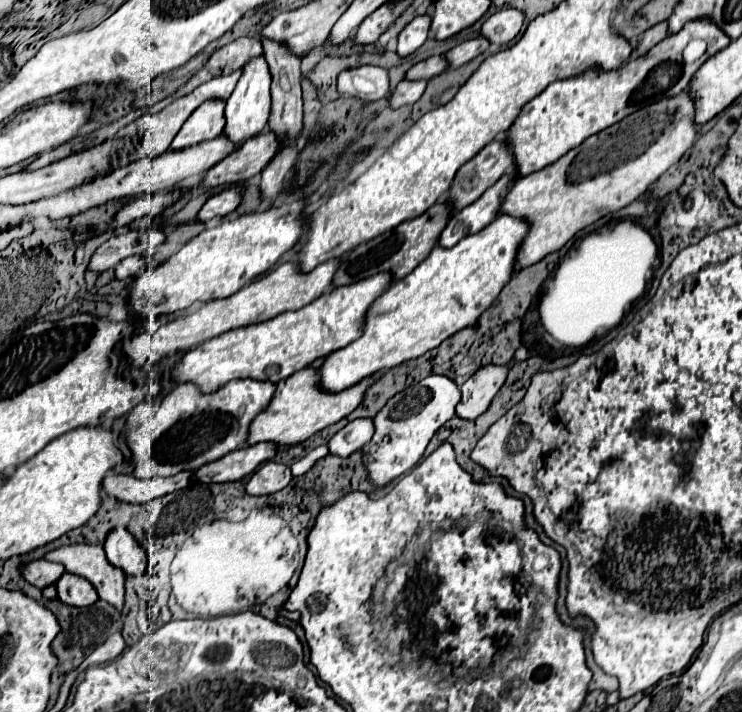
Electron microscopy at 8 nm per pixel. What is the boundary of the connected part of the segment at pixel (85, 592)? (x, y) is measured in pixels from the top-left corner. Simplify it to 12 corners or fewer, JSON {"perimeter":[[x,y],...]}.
{"perimeter":[[60,576],[58,598],[70,606],[92,606],[98,594],[82,576]]}

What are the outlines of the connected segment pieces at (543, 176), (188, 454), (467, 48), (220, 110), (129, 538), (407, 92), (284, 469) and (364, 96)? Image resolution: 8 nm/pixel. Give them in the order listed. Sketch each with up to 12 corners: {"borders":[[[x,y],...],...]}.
{"borders":[[[692,92],[522,176],[518,270],[644,196],[694,146]],[[192,382],[164,396],[134,476],[174,476],[242,448],[274,382]],[[484,36],[466,40],[444,54],[456,70],[488,50]],[[226,100],[200,104],[170,148],[180,150],[222,134]],[[126,528],[110,530],[104,550],[126,574],[144,574],[146,550]],[[400,80],[390,96],[390,108],[414,104],[426,80]],[[266,462],[252,474],[246,492],[272,494],[286,488],[286,464]],[[356,66],[338,74],[338,92],[360,100],[388,94],[388,72]]]}

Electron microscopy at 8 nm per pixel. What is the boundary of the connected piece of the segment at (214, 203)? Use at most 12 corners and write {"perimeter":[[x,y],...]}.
{"perimeter":[[242,188],[212,194],[196,220],[226,216],[240,204]]}

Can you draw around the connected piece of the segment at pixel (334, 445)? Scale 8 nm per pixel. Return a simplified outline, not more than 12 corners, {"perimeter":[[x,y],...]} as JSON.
{"perimeter":[[356,418],[330,438],[330,454],[350,456],[374,434],[372,418]]}

